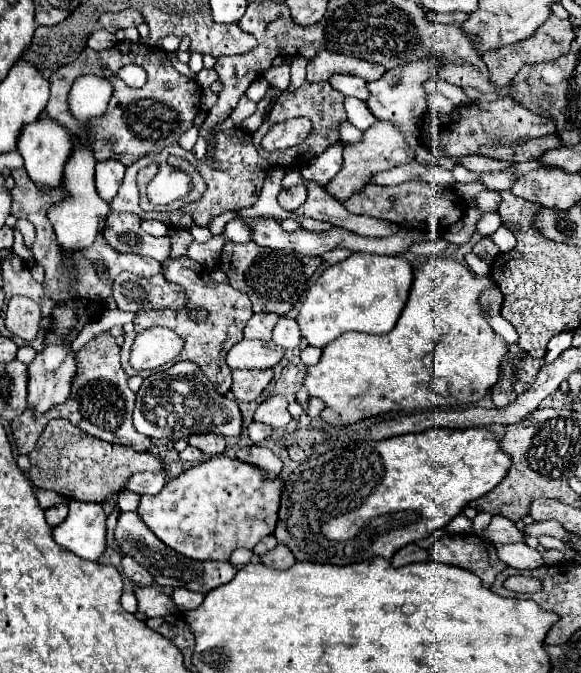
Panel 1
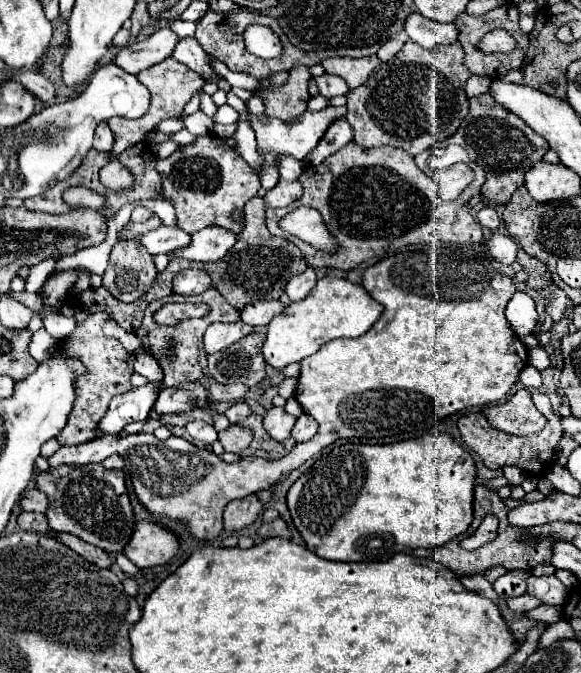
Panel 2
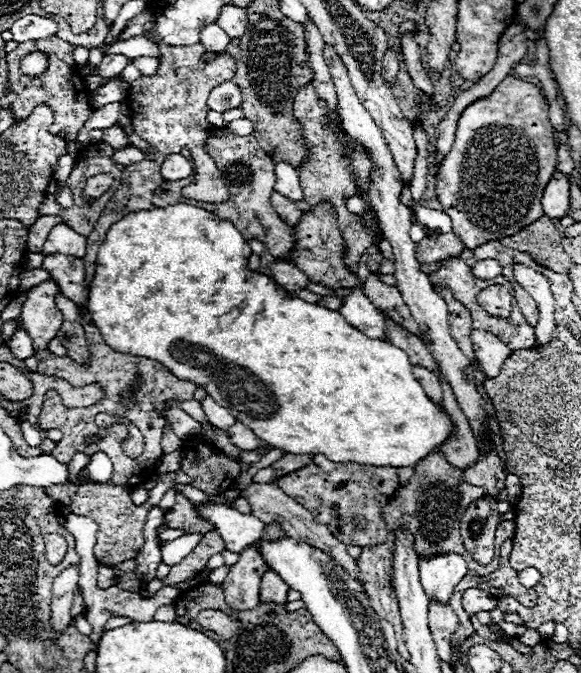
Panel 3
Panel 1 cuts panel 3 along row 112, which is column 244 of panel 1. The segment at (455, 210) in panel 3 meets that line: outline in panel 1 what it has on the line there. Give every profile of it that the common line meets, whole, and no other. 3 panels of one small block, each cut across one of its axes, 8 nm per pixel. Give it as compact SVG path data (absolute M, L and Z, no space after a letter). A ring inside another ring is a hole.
M214 456L198 466L184 470L180 476L168 480L166 486L156 496L142 496L138 516L168 548L192 560L228 560L236 548L252 550L262 538L274 532L278 522L280 494L282 494L280 476L268 478L266 472L254 464L228 456Z

